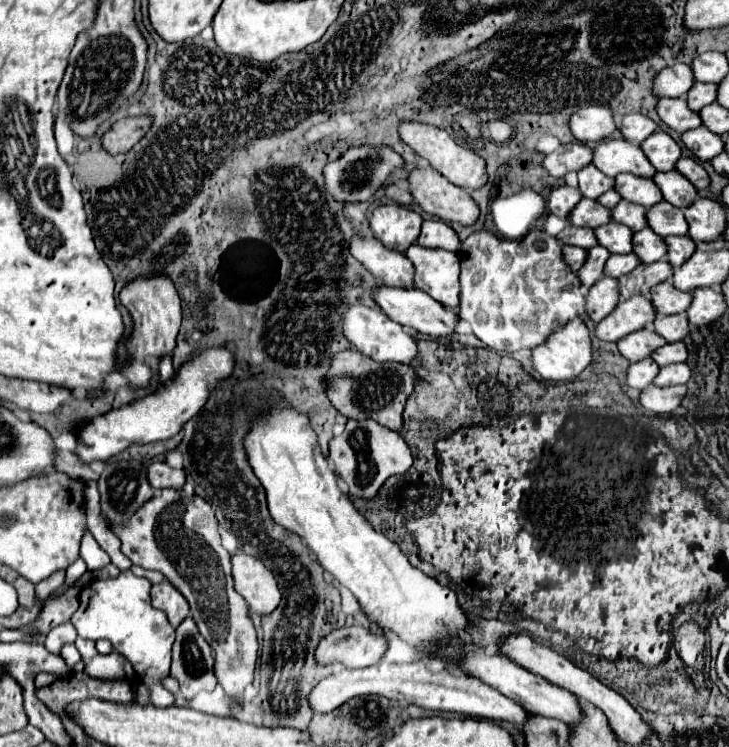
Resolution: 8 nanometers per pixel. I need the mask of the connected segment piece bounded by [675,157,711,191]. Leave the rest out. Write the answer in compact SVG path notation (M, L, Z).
M681 157L681 159L677 161L677 167L675 167L675 169L677 169L679 173L683 173L699 191L709 189L711 179L709 179L707 171L701 167L701 163L697 163L695 159L691 159L691 157Z

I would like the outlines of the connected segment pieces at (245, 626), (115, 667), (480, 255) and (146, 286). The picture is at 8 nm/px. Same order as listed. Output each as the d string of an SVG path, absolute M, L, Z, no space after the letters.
M157 491L145 507L139 507L129 519L129 523L111 523L111 531L121 541L121 551L133 561L133 565L141 565L143 569L161 571L189 601L191 615L207 639L215 653L215 675L229 697L241 699L245 687L253 681L255 661L257 661L257 635L249 617L249 609L245 599L233 587L231 575L231 555L221 543L219 525L215 519L215 511L211 503L207 503L199 495L185 495L183 491Z
M77 639L75 647L83 657L83 665L85 665L83 671L87 675L93 675L95 679L121 679L121 675L125 675L125 679L129 679L129 683L133 683L135 671L123 655L119 655L119 653L101 655L95 649L95 643L87 641L87 639Z
M533 229L517 241L501 239L491 231L477 231L461 243L457 255L461 259L459 317L471 323L473 333L495 351L515 353L539 347L553 331L557 331L557 327L565 327L569 319L575 319L585 311L589 287L581 285L577 273L565 263L559 239L543 229Z
M155 275L149 279L133 279L133 283L125 283L125 287L119 293L119 301L131 311L133 315L133 335L127 343L131 351L131 363L125 369L125 375L129 377L131 387L147 387L151 379L151 369L143 363L147 355L161 357L161 355L171 355L175 347L175 337L181 327L181 299L179 293L169 281L167 275Z

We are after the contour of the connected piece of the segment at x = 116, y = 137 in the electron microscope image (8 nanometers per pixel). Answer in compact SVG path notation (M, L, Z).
M139 115L139 117L125 117L103 135L103 145L109 153L127 153L135 143L143 139L143 135L151 127L151 117L149 115Z

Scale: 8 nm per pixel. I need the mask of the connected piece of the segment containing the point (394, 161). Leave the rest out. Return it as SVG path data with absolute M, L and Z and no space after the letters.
M371 145L351 147L339 159L329 161L325 165L323 169L325 189L339 203L363 203L371 199L381 187L387 185L393 171L403 169L403 167L405 167L403 157L391 147L371 147Z

